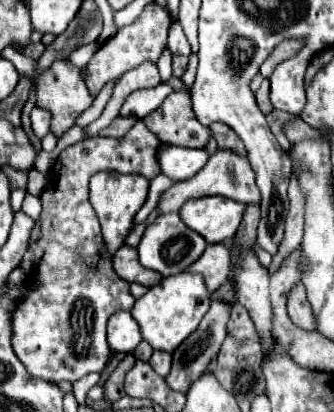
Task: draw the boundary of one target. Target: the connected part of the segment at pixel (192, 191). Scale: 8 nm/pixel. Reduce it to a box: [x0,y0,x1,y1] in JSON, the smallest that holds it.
[159,151,261,215]

